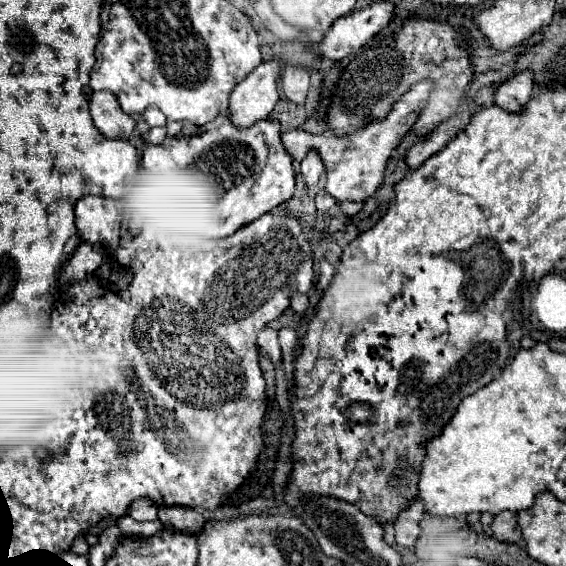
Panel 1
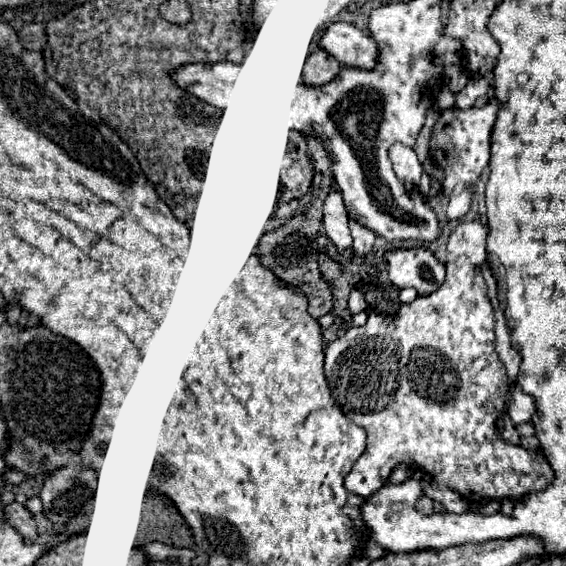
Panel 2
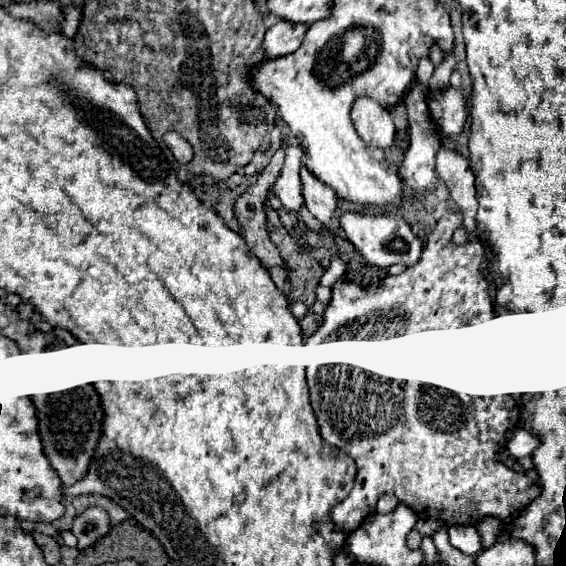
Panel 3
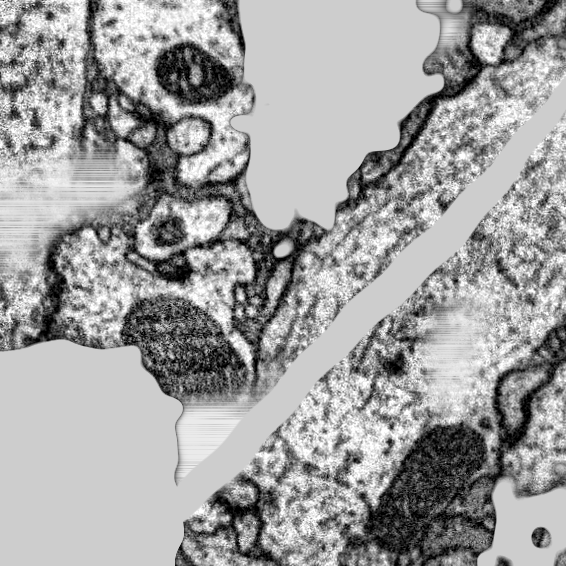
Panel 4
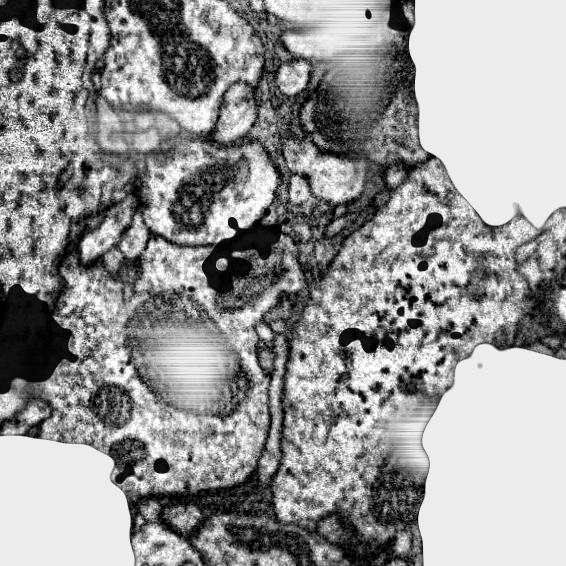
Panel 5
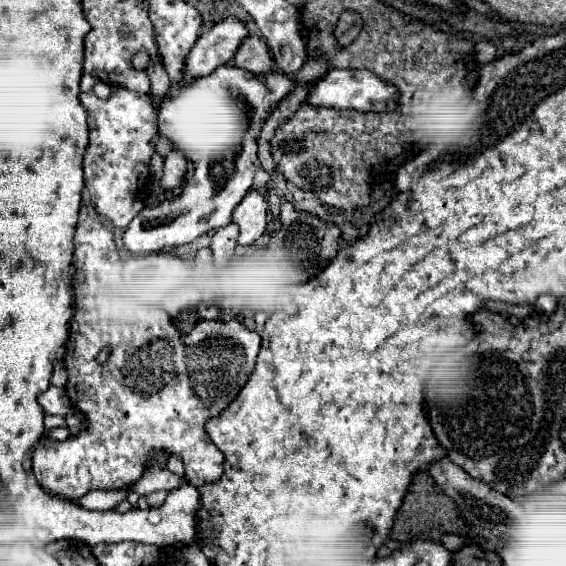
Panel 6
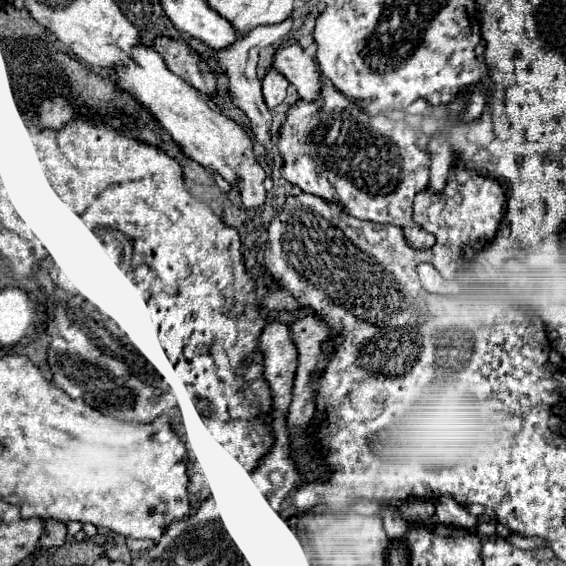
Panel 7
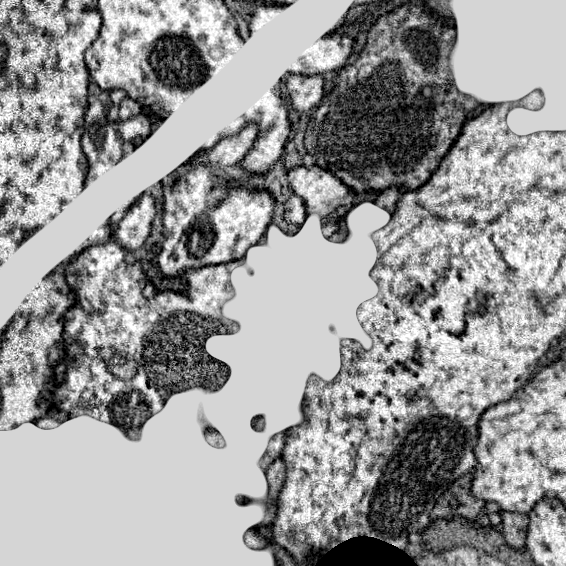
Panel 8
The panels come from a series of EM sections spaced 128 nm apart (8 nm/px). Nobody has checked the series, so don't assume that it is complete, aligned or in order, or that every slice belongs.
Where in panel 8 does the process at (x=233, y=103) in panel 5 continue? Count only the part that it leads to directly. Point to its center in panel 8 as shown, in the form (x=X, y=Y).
(x=230, y=151)

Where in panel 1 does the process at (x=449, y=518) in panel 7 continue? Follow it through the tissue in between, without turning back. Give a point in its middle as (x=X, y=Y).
(x=141, y=510)

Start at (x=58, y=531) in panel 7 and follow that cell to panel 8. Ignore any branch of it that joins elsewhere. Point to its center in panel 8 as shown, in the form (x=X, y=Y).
(x=515, y=525)

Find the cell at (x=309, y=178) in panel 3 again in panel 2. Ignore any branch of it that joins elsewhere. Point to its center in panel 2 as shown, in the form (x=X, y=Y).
(x=362, y=240)

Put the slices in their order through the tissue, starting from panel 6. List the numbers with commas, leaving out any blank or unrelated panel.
6, 2, 3, 4, 8, 5, 1, 7

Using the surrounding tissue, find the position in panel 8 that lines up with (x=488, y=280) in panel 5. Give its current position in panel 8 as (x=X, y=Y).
(x=505, y=296)

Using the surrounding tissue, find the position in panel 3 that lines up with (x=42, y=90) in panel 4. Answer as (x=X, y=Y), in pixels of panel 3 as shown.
(x=504, y=84)

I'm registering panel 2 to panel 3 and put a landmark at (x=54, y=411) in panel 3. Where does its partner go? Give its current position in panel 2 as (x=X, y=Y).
(x=28, y=383)

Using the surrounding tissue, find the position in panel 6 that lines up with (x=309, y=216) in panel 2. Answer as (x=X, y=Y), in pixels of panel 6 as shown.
(x=290, y=204)

